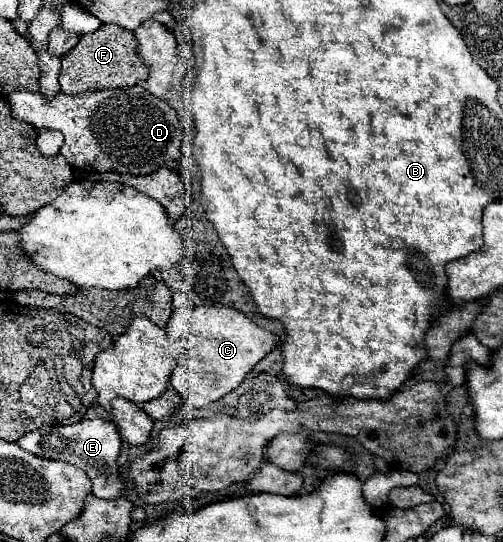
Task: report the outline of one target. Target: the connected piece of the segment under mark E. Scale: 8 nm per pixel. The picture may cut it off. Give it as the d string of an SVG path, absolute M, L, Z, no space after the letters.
M84 419L74 425L50 425L48 429L36 429L28 435L24 435L18 445L26 449L32 455L38 455L42 459L56 459L64 463L72 463L86 471L86 475L92 481L94 495L100 499L116 499L124 495L126 483L120 477L118 467L118 455L122 447L122 439L114 427L112 421L104 419Z

